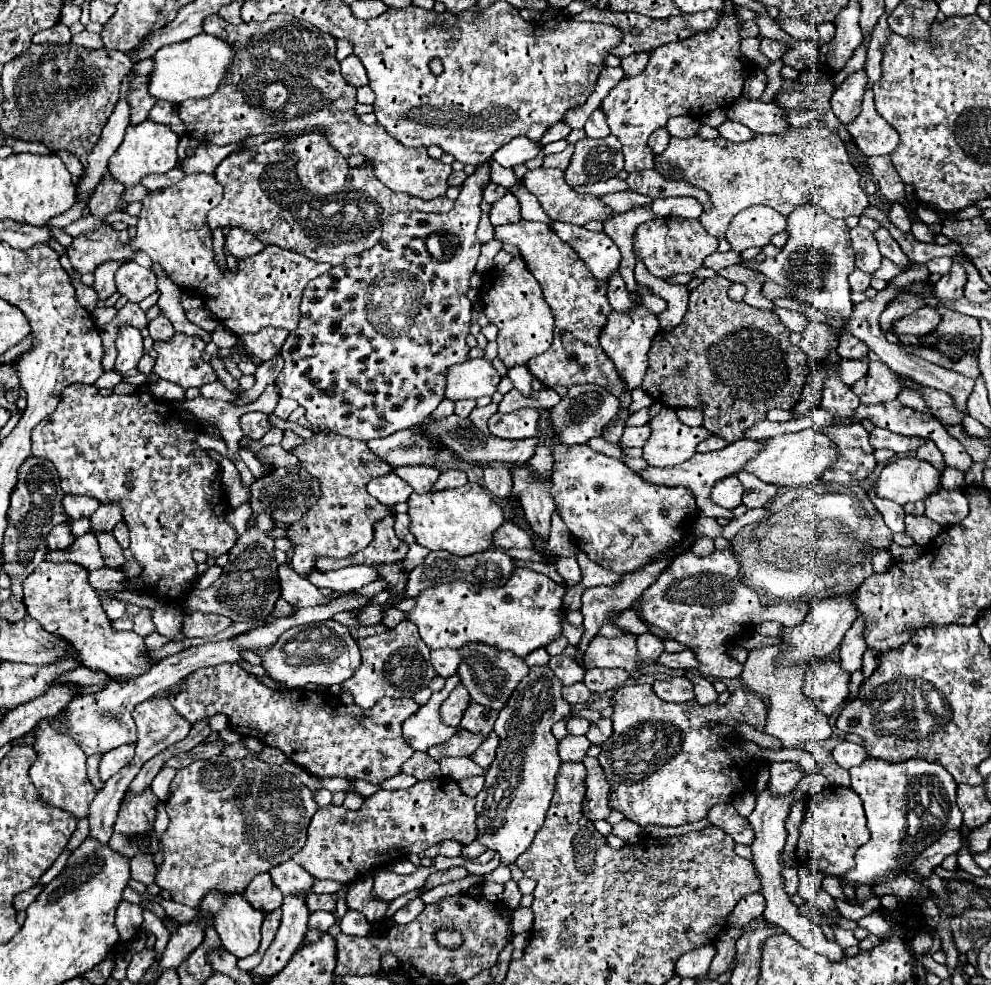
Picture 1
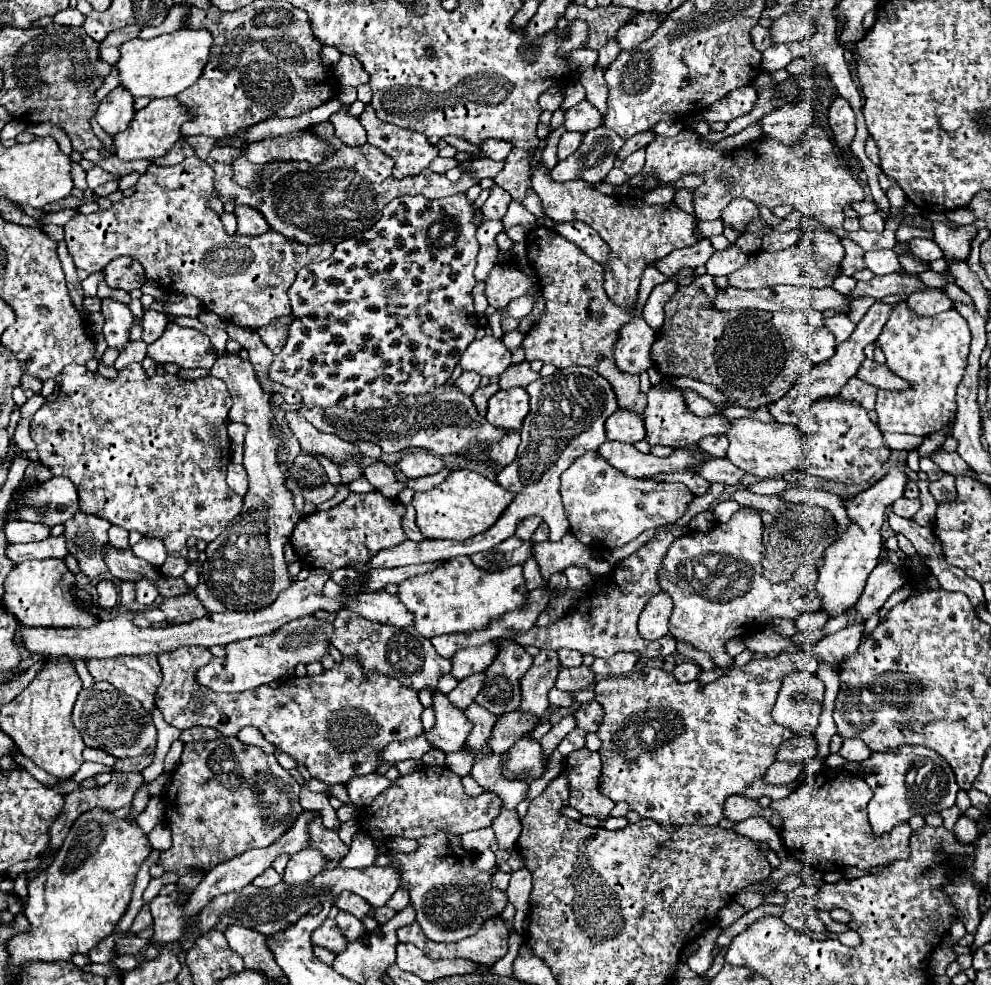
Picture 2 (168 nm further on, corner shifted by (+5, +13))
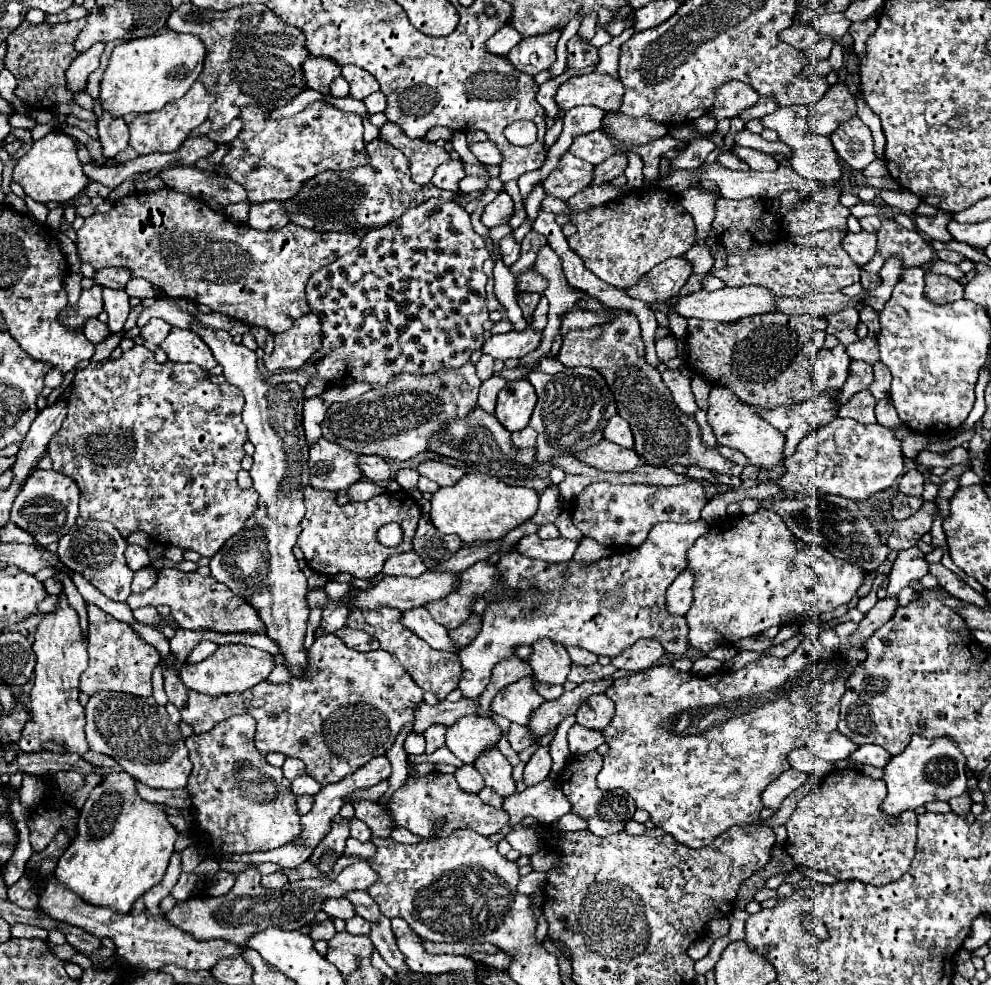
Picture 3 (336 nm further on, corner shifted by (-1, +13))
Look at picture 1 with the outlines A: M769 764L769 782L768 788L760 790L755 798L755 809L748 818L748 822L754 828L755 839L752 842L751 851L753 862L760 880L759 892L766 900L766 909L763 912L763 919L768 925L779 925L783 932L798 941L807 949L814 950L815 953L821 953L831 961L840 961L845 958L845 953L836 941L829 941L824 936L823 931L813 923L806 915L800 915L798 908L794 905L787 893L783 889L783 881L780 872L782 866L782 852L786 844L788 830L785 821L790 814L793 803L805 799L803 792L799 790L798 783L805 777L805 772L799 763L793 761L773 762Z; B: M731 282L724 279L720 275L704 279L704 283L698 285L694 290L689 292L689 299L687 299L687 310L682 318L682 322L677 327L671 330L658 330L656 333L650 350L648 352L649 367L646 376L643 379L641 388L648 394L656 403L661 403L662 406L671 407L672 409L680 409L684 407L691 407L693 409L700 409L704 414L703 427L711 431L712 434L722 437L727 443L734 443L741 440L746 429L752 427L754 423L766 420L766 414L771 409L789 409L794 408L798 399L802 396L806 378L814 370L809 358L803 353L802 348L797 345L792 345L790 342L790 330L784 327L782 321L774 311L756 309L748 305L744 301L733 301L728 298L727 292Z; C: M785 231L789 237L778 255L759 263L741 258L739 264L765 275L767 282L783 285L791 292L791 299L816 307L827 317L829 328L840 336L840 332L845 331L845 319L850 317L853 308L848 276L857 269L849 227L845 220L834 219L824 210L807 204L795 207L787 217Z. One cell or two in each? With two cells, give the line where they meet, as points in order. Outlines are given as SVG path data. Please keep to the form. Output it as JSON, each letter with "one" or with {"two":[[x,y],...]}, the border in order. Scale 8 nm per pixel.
{"A":{"two":[[768,788],[773,795],[787,795],[797,788]]},"B":"one","C":"one"}

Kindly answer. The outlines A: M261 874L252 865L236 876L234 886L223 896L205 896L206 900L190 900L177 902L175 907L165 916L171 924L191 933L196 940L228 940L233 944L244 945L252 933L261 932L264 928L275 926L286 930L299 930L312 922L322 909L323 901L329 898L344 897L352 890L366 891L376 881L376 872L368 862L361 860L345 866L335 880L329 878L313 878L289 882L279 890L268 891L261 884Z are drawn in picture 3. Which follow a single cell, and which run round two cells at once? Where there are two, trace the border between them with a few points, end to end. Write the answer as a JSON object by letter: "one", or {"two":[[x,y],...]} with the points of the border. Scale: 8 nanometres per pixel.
{"A":"one"}

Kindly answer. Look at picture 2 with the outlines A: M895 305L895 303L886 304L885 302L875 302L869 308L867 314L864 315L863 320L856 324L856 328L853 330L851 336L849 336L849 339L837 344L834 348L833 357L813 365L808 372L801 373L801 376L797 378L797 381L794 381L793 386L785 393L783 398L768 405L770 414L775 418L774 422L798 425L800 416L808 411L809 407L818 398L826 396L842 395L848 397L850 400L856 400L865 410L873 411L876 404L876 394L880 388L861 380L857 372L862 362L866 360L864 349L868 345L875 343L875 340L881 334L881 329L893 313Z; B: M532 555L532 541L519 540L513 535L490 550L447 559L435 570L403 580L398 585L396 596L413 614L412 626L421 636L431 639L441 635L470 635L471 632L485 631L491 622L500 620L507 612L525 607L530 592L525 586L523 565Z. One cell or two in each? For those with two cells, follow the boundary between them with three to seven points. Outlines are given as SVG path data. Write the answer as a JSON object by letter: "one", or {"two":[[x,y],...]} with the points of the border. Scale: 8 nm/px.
{"A":{"two":[[856,375],[851,376],[844,383],[839,389],[840,394]]},"B":{"two":[[470,556],[469,558],[476,565],[486,571],[497,571],[514,563],[523,564]]}}

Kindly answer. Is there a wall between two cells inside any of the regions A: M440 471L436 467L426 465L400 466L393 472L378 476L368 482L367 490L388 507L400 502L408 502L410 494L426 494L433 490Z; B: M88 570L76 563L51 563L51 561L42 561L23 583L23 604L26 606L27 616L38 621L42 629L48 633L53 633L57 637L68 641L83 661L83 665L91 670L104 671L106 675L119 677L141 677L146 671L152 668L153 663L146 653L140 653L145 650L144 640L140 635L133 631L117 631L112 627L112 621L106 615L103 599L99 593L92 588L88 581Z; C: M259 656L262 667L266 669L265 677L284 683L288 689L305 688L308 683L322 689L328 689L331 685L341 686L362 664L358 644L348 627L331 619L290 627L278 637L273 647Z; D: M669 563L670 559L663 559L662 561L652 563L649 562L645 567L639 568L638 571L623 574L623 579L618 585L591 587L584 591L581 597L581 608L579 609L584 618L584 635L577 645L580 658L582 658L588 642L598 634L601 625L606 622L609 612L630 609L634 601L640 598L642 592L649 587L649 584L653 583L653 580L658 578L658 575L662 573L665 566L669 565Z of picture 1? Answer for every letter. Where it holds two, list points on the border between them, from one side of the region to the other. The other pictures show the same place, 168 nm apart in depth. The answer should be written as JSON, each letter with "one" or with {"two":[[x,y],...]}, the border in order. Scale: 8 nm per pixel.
{"A":{"two":[[392,472],[395,472],[405,480],[413,491]]},"B":"one","C":"one","D":"one"}

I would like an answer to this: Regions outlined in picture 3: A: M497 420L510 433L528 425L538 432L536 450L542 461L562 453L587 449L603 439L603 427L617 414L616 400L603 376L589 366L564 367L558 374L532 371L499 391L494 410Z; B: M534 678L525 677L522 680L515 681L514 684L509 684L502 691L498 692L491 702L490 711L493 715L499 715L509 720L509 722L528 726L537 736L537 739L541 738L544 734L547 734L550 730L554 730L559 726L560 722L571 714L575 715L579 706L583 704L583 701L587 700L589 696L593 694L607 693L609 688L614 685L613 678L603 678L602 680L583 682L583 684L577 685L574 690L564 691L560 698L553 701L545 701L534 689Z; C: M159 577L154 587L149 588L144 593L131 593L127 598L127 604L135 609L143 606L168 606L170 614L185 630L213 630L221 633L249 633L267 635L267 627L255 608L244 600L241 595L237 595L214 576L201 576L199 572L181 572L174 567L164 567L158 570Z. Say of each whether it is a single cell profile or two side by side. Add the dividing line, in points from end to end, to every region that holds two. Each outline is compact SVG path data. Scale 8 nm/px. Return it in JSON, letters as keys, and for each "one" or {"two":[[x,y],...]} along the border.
{"A":{"two":[[525,379],[534,387],[537,399],[528,424]]},"B":{"two":[[545,701],[530,716],[529,724]]},"C":"one"}

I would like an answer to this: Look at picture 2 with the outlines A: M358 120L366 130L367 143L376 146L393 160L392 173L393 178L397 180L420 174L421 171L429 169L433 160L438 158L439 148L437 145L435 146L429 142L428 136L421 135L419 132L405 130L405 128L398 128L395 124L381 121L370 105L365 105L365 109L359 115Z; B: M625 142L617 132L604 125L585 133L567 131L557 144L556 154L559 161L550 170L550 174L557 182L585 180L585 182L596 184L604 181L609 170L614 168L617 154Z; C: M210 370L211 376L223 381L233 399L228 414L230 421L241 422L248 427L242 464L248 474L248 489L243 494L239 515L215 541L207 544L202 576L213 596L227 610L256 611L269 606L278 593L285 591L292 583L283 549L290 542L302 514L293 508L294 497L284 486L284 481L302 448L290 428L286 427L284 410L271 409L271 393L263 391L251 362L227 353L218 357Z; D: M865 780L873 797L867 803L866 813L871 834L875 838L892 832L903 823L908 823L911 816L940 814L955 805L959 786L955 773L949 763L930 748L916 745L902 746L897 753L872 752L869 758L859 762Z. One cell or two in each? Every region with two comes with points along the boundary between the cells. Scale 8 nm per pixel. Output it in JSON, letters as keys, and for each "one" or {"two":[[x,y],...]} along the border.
{"A":"one","B":{"two":[[584,133],[572,154],[559,161]]},"C":"one","D":"one"}

